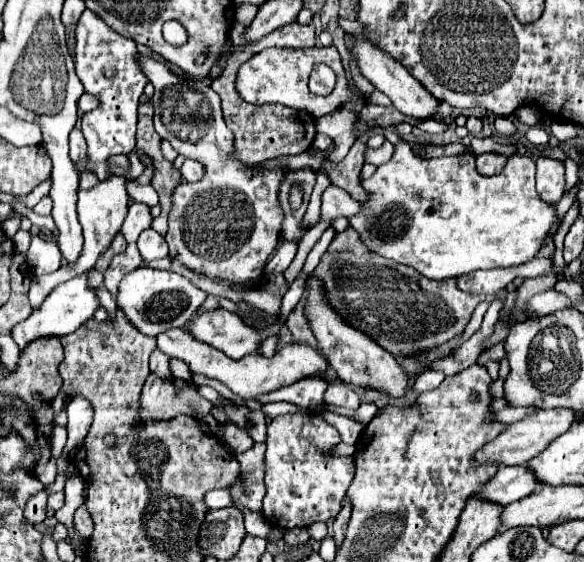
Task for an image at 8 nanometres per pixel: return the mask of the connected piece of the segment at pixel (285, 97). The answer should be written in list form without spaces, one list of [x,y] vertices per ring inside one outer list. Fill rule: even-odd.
[[[311,47],[305,51],[265,49],[241,65],[241,69],[237,71],[235,89],[237,89],[239,97],[251,105],[281,103],[295,111],[305,111],[311,117],[323,117],[327,113],[333,113],[335,109],[355,105],[361,99],[361,95],[349,87],[339,51],[335,47]],[[315,63],[325,63],[337,73],[337,85],[329,97],[319,97],[319,95],[311,93],[307,87],[307,75],[311,73]]]

